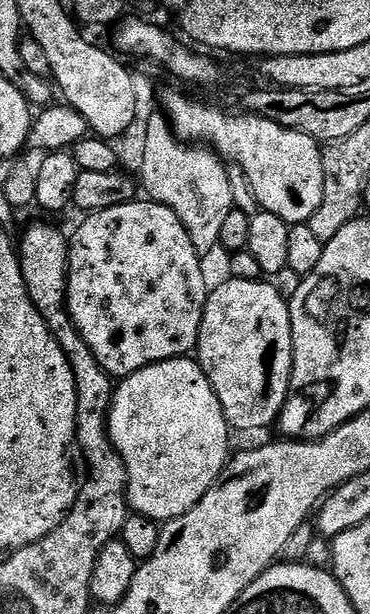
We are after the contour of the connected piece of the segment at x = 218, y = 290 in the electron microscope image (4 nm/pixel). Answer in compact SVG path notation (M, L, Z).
M227 278L224 284L210 289L203 321L199 331L197 362L209 378L213 390L223 407L223 413L232 429L255 432L278 421L289 394L293 374L293 330L291 310L282 296L266 279L237 280Z

